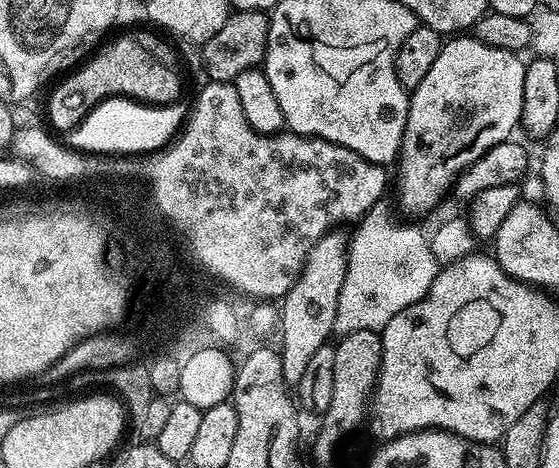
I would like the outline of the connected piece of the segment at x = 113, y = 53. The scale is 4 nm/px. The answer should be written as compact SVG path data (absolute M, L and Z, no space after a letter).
M140 39L113 40L105 44L82 68L77 68L66 80L61 80L49 96L49 120L61 134L77 128L97 104L113 97L129 97L149 105L165 105L180 101L181 80L177 68L155 62L147 50L143 50Z

